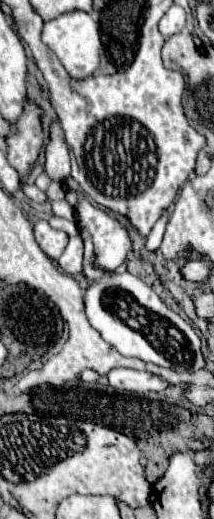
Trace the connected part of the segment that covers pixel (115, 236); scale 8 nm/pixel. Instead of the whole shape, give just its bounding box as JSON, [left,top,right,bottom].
[76,192,132,272]

